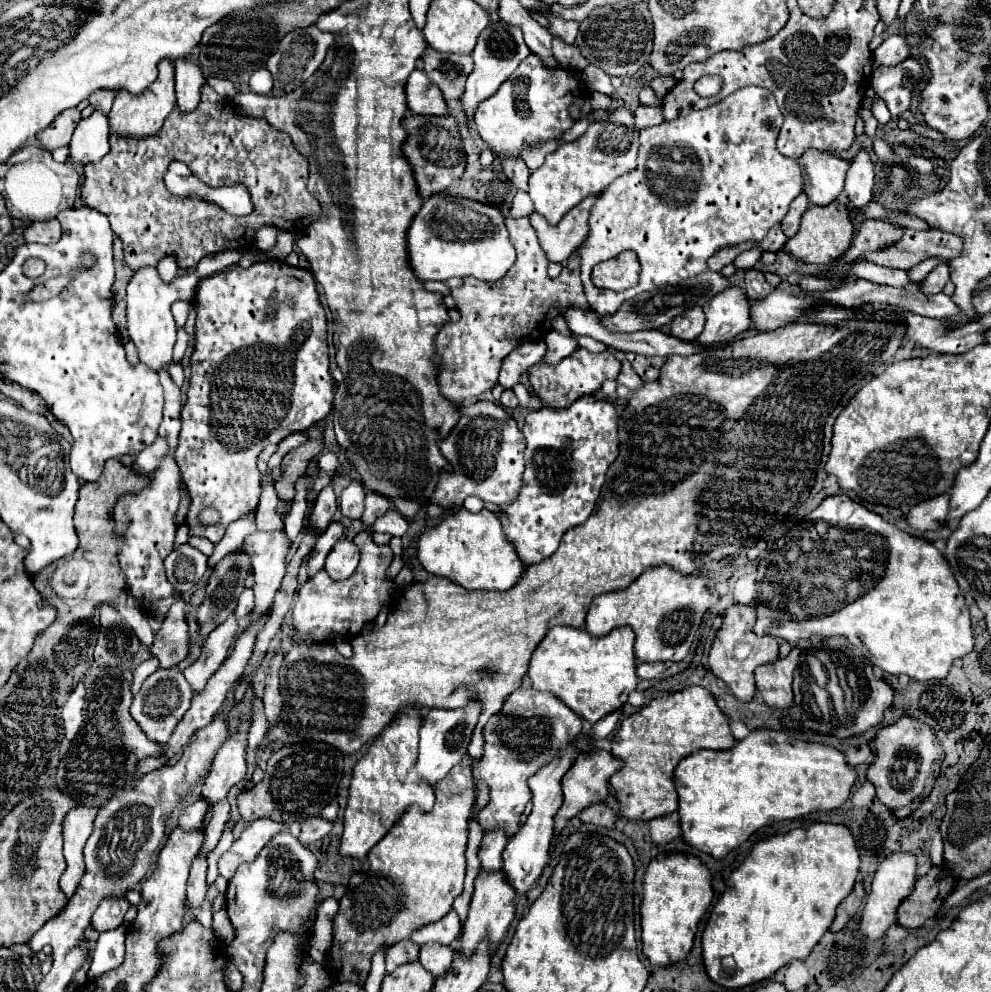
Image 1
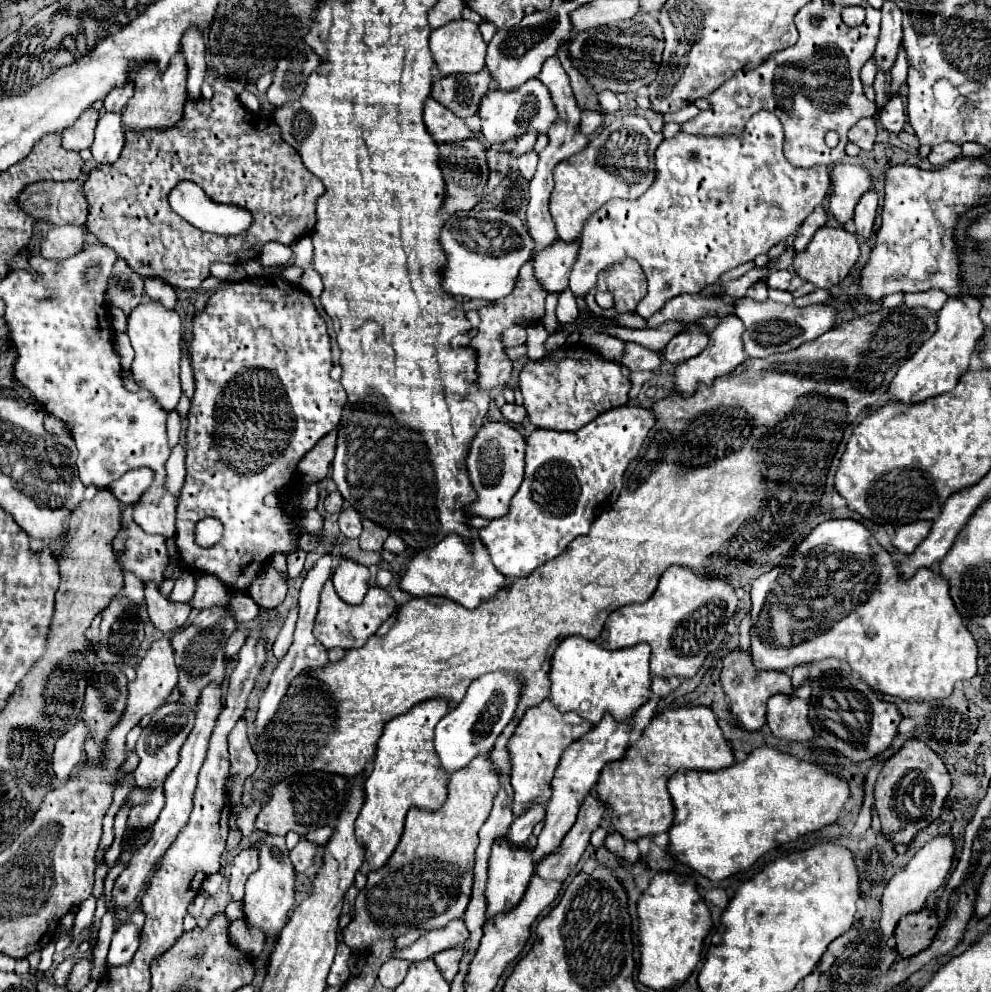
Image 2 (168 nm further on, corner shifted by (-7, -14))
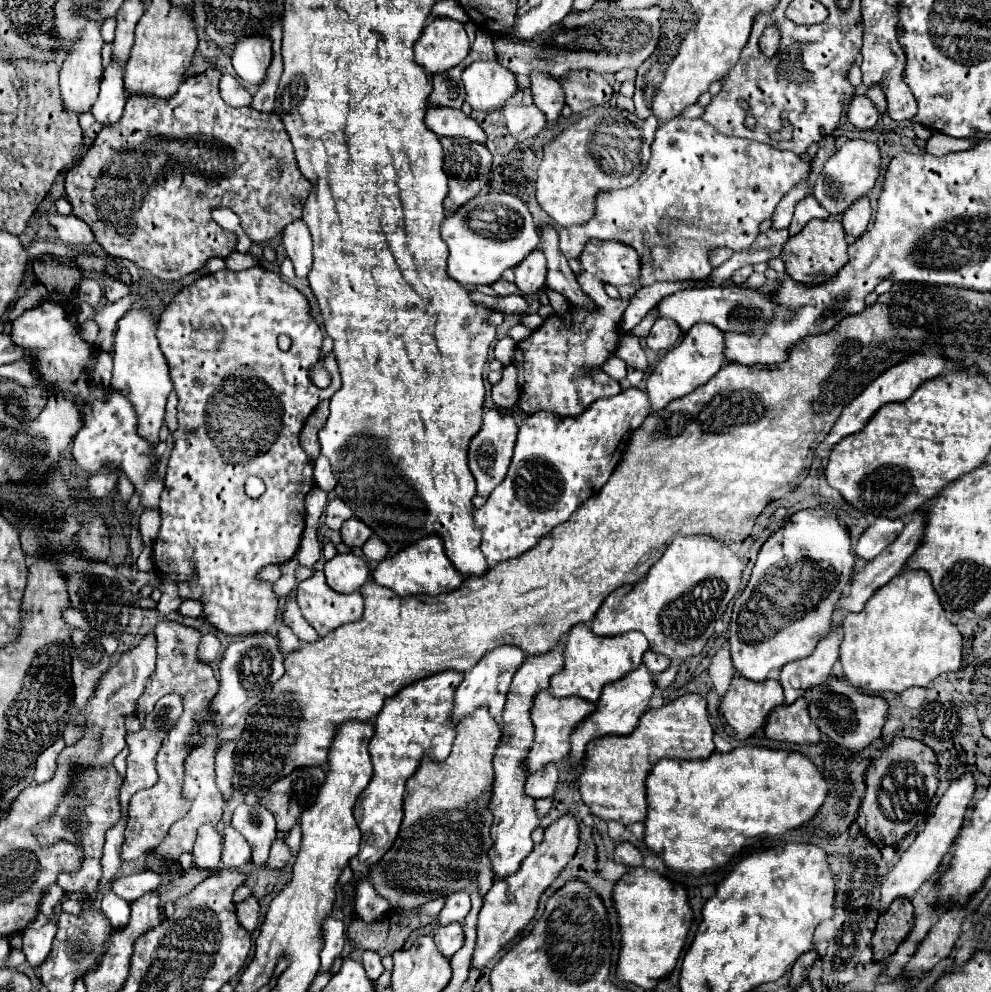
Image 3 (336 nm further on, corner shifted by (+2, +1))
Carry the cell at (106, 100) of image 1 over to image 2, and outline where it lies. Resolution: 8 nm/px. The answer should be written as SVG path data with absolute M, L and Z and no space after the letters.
M132 81L126 87L122 87L122 89L110 91L110 95L104 99L104 109L112 111L112 113L122 113L124 105L130 101L132 93L134 93L134 83Z

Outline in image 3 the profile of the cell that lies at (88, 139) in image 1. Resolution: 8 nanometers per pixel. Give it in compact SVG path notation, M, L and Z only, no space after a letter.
M109 62L103 72L101 92L99 92L97 102L93 104L95 120L101 122L103 126L115 124L123 114L123 106L127 102L123 76L125 76L125 70L119 62Z

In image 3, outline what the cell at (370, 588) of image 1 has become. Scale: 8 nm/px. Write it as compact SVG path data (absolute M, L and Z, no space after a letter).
M319 570L299 584L297 604L303 618L315 628L319 636L335 630L335 626L355 622L363 614L363 596L359 592L349 596L331 592L331 588L325 586L323 572Z

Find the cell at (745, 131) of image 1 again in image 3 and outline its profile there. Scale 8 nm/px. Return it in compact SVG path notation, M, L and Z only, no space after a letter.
M673 118L665 124L659 126L657 134L655 134L655 140L651 144L651 160L649 160L649 166L645 168L643 176L629 188L625 190L609 190L609 192L601 192L595 200L597 204L597 212L593 216L593 220L589 220L587 224L581 224L581 226L569 226L569 228L563 228L559 232L559 242L561 242L561 252L565 258L579 258L579 254L583 252L585 244L591 240L591 238L599 238L599 240L617 240L617 242L625 242L625 244L631 244L639 256L641 256L641 282L643 286L649 286L649 284L655 284L655 282L675 282L675 280L701 280L701 278L707 278L713 270L711 262L709 262L709 250L711 248L731 248L733 252L735 250L745 250L753 244L753 240L757 238L759 234L759 224L769 218L775 210L775 206L779 204L779 200L783 198L783 194L787 194L799 180L807 178L809 176L809 162L801 160L797 154L789 152L789 150L779 150L779 148L773 148L769 144L761 144L761 142L753 142L753 140L745 140L745 138L735 138L735 136L725 136L721 132L717 132L713 126L709 126L707 122L703 120L687 120L687 118Z

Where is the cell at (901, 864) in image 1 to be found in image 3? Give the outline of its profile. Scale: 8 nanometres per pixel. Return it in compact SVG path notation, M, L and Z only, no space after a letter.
M963 774L961 778L951 782L947 792L941 796L939 804L935 806L933 814L929 816L925 828L917 834L915 842L903 852L897 866L887 872L887 878L881 886L881 902L883 902L885 908L895 898L911 898L915 894L915 890L919 890L919 886L937 872L943 856L949 852L953 838L959 834L959 828L963 826L963 820L967 818L967 810L971 808L973 792L975 792L975 780L973 780L971 774Z

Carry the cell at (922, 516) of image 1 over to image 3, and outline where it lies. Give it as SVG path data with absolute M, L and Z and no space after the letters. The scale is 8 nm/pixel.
M877 518L875 524L871 524L857 540L855 556L863 562L871 562L879 552L883 552L895 540L895 536L899 536L903 526L905 524L899 518L897 520Z

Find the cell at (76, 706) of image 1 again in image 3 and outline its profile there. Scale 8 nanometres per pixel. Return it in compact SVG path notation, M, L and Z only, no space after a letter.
M57 740L43 754L39 754L37 764L35 764L35 782L37 784L43 784L43 782L47 782L47 780L53 778L53 772L57 768L57 756L61 754L63 748L65 748L65 742Z

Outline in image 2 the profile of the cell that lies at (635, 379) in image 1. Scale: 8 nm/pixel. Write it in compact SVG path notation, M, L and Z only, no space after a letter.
M628 343L626 345L626 357L622 361L630 371L652 371L660 367L660 357L636 343Z

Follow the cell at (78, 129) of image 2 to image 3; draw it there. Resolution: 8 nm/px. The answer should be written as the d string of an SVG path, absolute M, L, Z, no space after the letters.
M89 20L87 26L79 32L77 42L71 46L71 54L63 62L61 76L59 76L63 102L65 102L65 108L69 108L77 114L83 114L85 110L89 110L99 96L99 82L101 82L101 74L103 74L103 64L101 64L103 44L105 42L101 36L101 24L95 20Z

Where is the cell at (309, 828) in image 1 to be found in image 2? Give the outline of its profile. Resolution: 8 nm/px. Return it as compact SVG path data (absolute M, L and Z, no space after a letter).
M304 837L300 839L300 843L290 851L290 859L294 861L296 873L304 873L312 865L316 851L318 851L316 843L312 843L312 841L304 839Z

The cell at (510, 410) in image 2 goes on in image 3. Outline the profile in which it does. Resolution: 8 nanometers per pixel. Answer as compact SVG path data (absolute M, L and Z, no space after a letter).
M509 364L503 370L503 380L493 386L491 396L499 408L513 408L517 404L519 388L517 388L517 368L513 368L513 364Z

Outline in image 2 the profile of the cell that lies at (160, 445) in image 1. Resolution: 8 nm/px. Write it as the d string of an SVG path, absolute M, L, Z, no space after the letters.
M144 467L144 469L128 471L126 475L110 483L110 489L124 505L130 505L142 497L142 493L152 485L152 481L154 481L154 471Z

